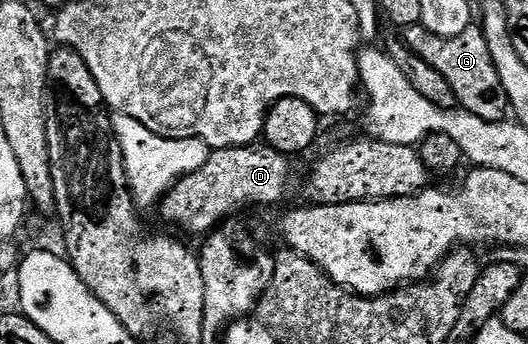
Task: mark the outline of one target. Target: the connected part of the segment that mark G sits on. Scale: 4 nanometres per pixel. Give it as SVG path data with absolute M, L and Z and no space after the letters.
M418 22L413 27L403 28L402 38L414 54L426 61L431 68L438 69L442 77L446 77L457 104L463 110L491 123L501 122L509 114L506 89L502 89L502 77L498 77L498 69L494 69L494 57L490 57L486 37L480 32L479 26L468 27L466 33L458 33L458 37L438 37Z

